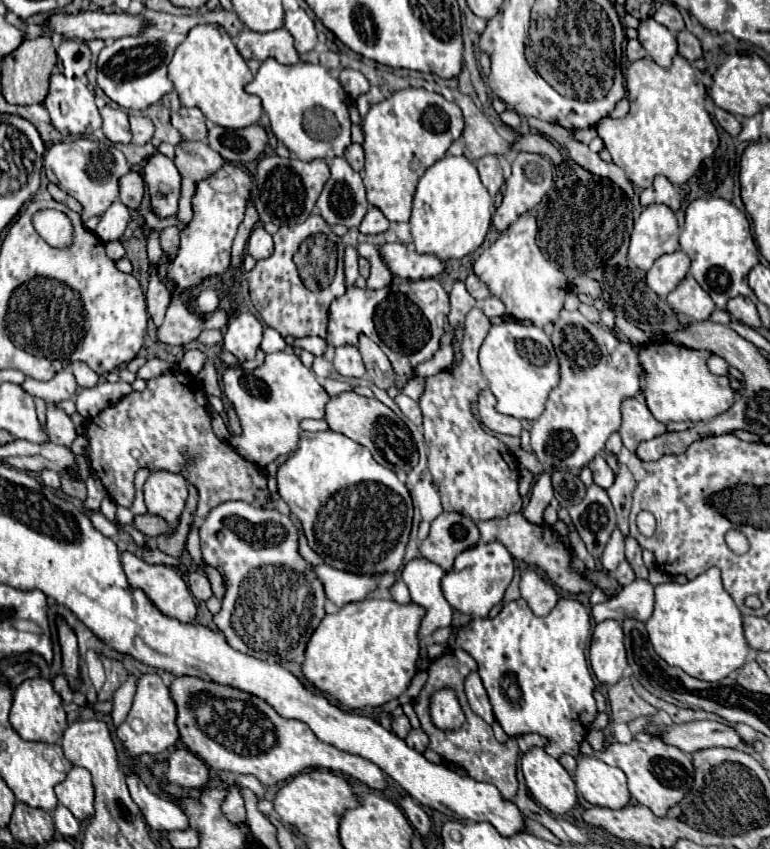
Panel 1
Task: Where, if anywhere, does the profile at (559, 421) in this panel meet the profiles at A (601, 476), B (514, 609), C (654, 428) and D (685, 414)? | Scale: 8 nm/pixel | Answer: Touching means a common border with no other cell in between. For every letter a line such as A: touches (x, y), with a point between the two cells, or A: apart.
A: touches (595, 456)
B: apart
C: touches (621, 412)
D: touches (644, 370)

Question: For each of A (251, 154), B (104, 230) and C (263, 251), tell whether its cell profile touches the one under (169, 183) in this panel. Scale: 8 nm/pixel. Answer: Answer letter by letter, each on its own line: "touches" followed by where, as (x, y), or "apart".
A: apart
B: apart
C: apart

